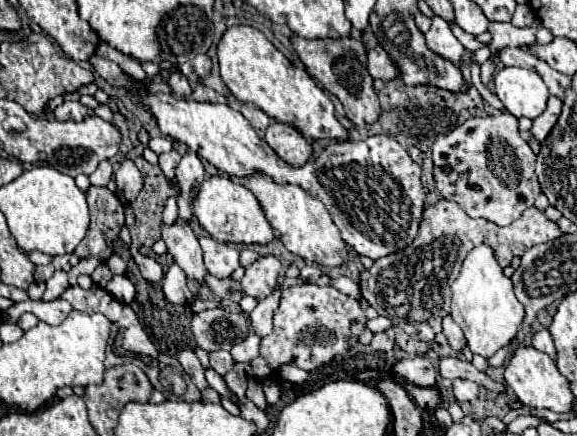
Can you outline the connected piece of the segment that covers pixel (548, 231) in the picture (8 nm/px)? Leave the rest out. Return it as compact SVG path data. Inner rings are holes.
M439 200L435 206L425 208L419 236L411 246L375 260L375 264L361 274L361 294L381 316L389 318L393 326L403 328L415 340L431 342L435 334L441 332L441 320L451 312L449 280L459 274L463 260L475 246L489 244L497 264L505 268L513 256L521 256L531 246L559 236L559 226L547 220L535 206L527 208L513 224L497 226L485 218L467 216L455 202Z

